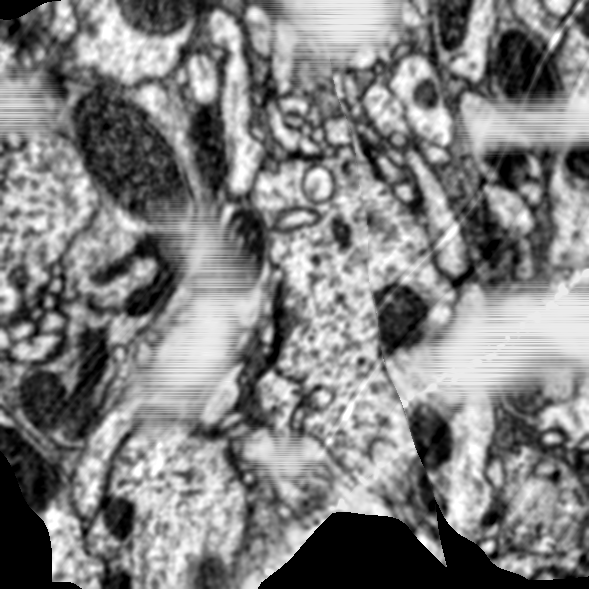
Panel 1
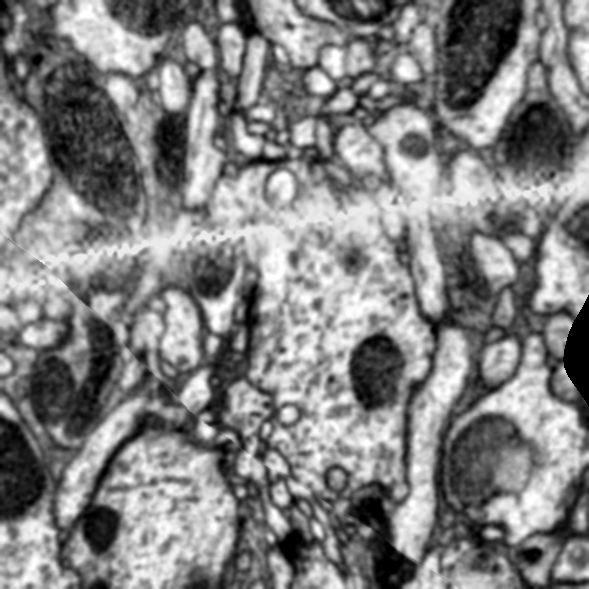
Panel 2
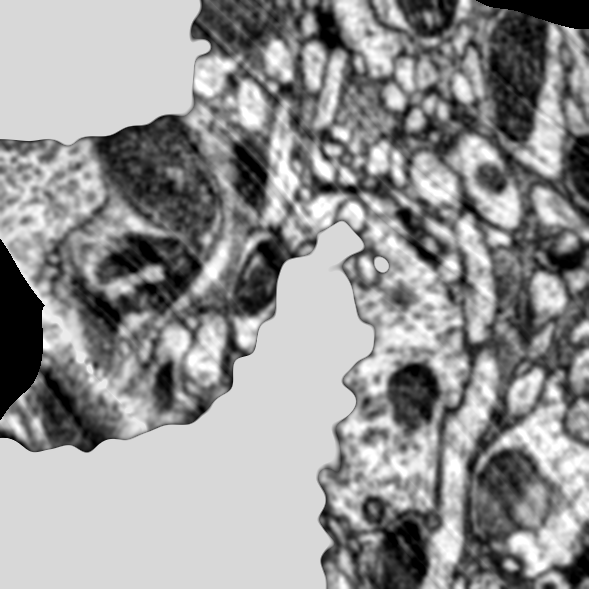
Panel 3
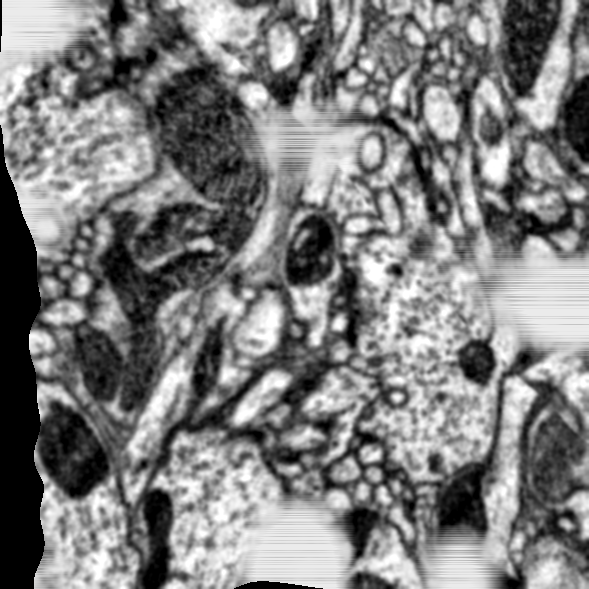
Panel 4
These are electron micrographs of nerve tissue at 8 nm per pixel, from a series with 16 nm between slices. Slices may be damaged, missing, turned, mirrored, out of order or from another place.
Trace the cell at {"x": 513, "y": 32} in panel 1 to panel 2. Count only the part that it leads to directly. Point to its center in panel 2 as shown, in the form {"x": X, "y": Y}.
{"x": 534, "y": 153}

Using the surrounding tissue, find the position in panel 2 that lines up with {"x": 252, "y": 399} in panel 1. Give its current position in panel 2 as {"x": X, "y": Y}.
{"x": 223, "y": 402}

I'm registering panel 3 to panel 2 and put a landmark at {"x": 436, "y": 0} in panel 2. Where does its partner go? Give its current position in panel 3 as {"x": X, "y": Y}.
{"x": 482, "y": 22}

